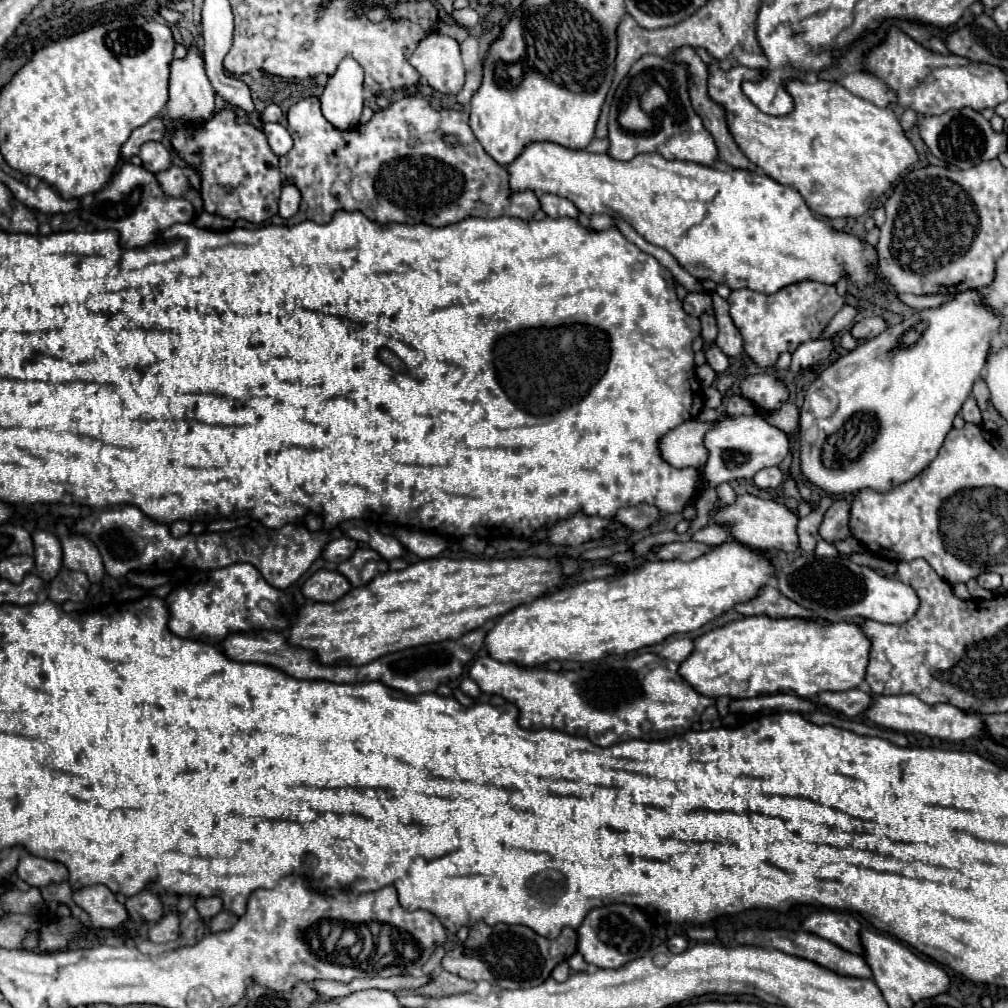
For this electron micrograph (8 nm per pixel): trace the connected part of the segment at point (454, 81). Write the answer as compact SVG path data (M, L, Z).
M428 34L414 50L410 64L442 94L458 94L464 84L464 66L458 42L444 34Z

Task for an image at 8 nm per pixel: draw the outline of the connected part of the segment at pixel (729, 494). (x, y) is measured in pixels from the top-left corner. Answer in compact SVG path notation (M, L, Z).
M726 482L716 486L716 494L718 494L718 498L722 500L722 504L730 504L730 502L734 502L734 498L736 498L736 492L734 492Z

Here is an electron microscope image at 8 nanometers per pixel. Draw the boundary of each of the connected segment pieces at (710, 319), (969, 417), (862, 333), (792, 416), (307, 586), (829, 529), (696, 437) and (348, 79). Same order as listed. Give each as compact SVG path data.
M702 314L700 316L700 322L702 322L702 338L704 338L704 348L714 344L716 340L716 334L718 334L718 328L716 328L716 318L712 314Z
M972 396L962 404L960 416L962 416L966 422L972 422L972 424L980 424L980 422L982 422L982 416L980 416L980 412L978 412L978 404L976 404L976 400L974 400Z
M874 316L874 318L864 318L860 322L856 322L852 328L850 328L850 334L864 342L864 340L870 340L874 336L878 336L880 332L886 330L886 322L880 318L880 316Z
M786 402L786 404L784 404L778 412L774 412L774 414L762 414L762 416L764 416L764 420L766 420L768 424L780 428L780 430L786 432L788 436L796 434L796 430L798 430L798 408L796 408L796 404L792 404L792 402Z
M318 570L304 582L302 594L314 602L336 602L350 588L352 588L350 582L340 572Z
M848 500L832 502L832 506L824 514L824 522L820 524L820 536L830 544L852 536L848 528L848 518L850 518L850 502Z
M688 420L664 434L658 440L658 450L660 456L674 468L688 468L688 466L698 466L704 464L708 454L706 448L702 446L702 438L706 430L710 430L712 424L698 422L698 420Z
M344 58L320 96L324 118L338 130L354 128L360 120L364 106L362 78L362 66L354 58Z

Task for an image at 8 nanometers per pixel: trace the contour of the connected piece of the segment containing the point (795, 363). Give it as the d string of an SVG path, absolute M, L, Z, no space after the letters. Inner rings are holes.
M810 340L798 346L798 350L792 354L792 364L790 370L798 372L800 368L810 368L818 364L820 360L828 358L832 352L832 340Z

